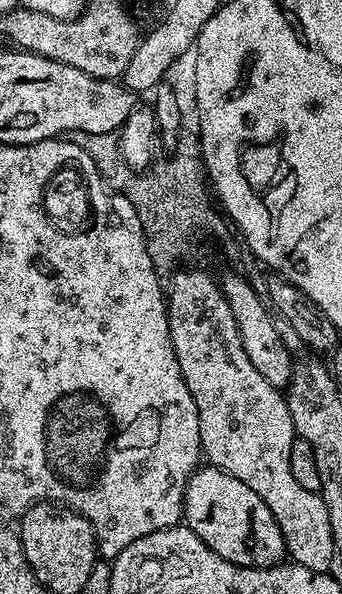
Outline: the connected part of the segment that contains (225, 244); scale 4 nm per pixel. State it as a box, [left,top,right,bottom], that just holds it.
[68,114,239,272]

